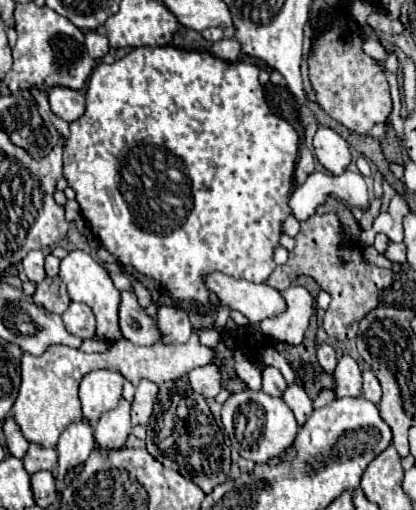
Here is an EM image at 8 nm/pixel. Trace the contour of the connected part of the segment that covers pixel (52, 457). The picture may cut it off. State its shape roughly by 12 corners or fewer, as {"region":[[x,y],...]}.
{"region":[[30,444],[22,462],[30,474],[54,470],[56,448]]}

